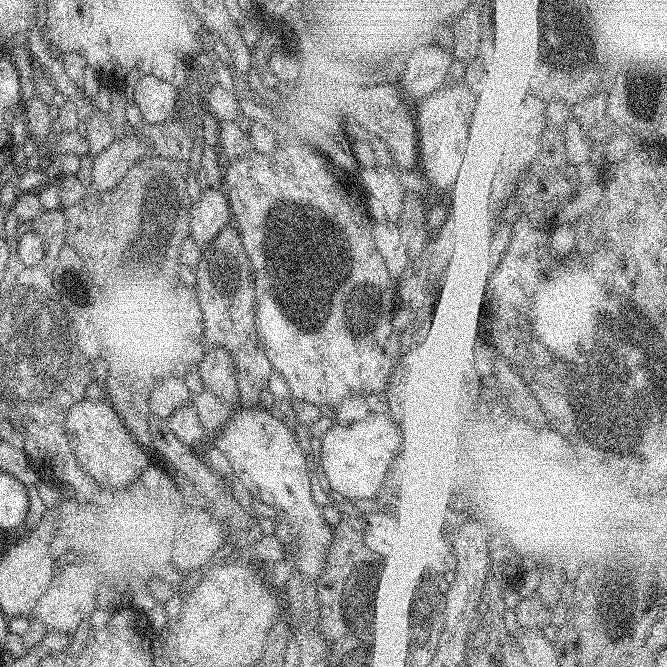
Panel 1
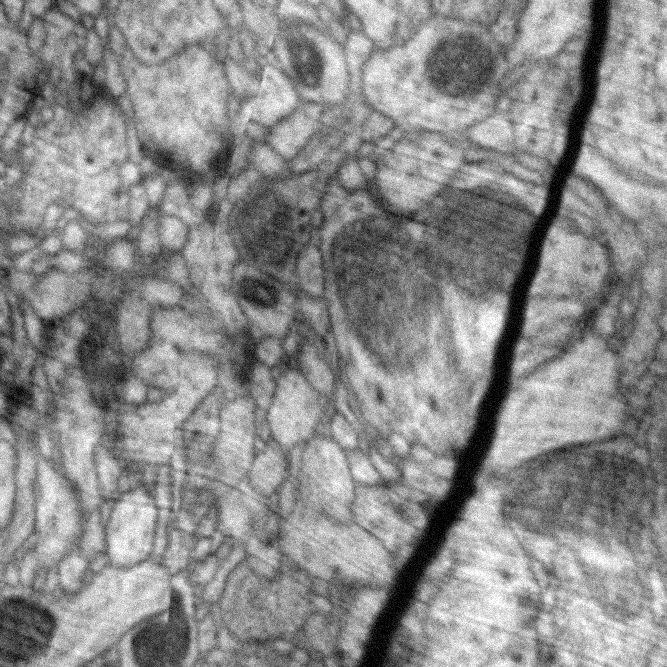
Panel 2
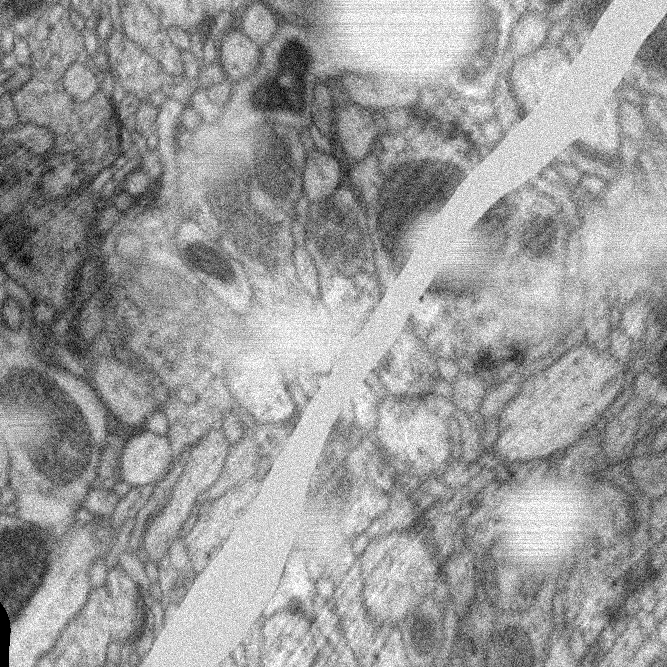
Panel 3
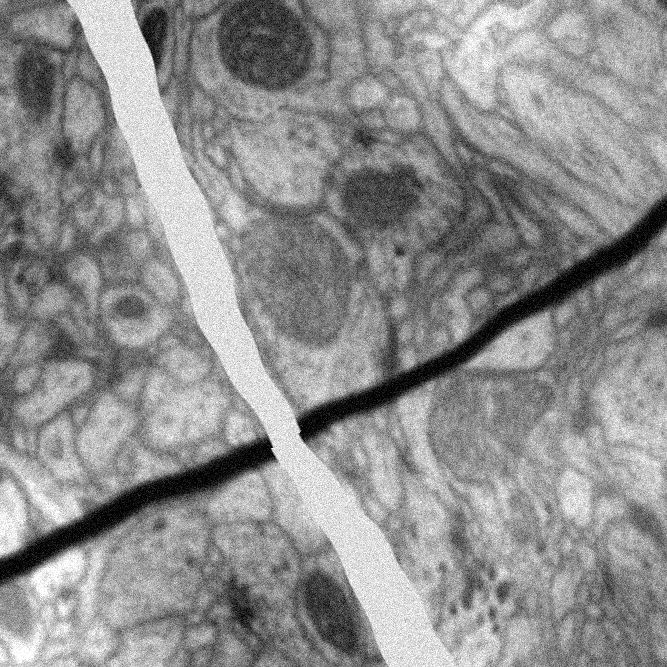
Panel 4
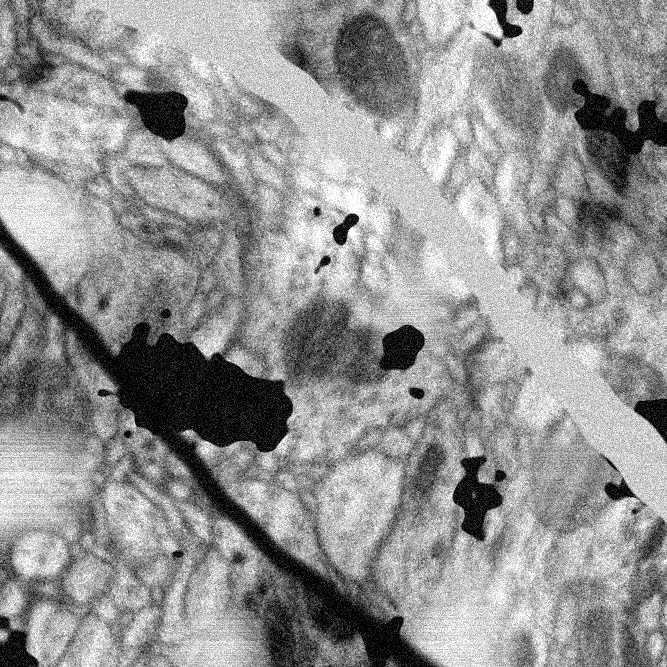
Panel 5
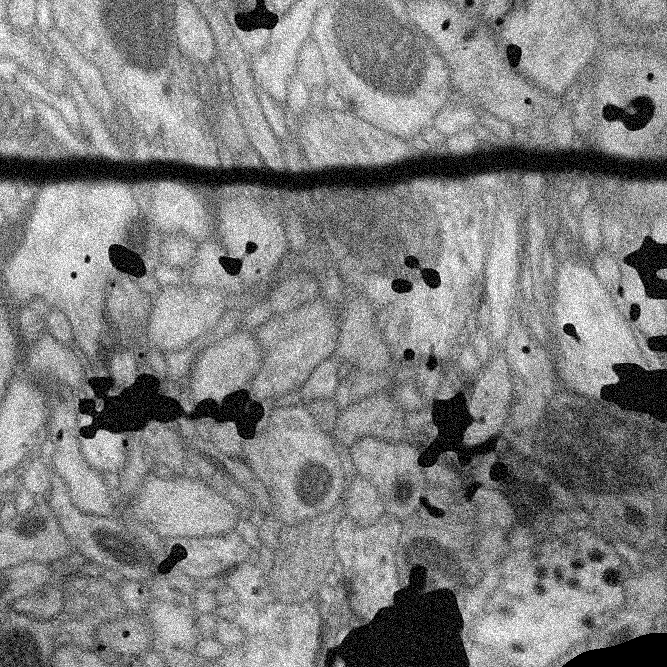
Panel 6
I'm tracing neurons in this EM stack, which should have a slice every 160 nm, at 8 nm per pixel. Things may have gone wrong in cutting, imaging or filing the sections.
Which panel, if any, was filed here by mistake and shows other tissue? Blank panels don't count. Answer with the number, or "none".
none

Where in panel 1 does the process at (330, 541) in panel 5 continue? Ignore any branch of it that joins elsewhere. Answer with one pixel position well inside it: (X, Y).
(353, 457)

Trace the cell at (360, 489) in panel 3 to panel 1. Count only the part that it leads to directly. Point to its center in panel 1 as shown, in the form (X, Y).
(199, 536)

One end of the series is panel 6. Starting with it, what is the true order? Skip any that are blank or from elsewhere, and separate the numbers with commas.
6, 4, 2, 3, 1, 5

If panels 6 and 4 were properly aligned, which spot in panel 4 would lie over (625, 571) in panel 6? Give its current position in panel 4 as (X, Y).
(523, 585)

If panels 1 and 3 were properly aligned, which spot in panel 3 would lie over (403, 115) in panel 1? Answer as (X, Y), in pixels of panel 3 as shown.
(505, 107)

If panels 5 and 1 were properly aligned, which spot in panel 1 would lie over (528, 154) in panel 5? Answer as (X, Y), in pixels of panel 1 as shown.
(559, 82)

